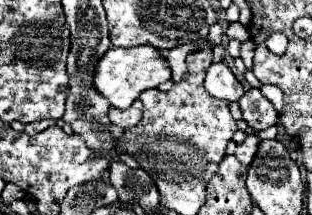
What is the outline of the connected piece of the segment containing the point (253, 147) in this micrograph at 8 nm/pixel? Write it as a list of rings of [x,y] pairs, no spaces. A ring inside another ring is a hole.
[[[250,133],[248,137],[246,137],[246,141],[242,143],[242,145],[238,145],[236,147],[236,159],[240,161],[240,163],[244,163],[244,165],[250,165],[250,161],[256,157],[256,151],[258,151],[258,135],[254,135],[254,133]]]

